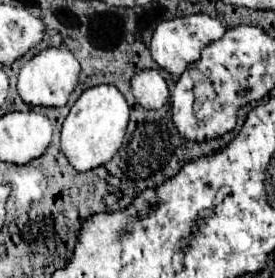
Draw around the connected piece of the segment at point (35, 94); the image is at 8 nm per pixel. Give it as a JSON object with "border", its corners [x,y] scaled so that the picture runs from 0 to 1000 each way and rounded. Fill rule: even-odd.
{"border":[[[178,169],[142,183],[127,205],[113,205],[69,263],[62,291],[62,335],[98,378],[149,378],[149,385],[236,385],[258,327],[273,320],[287,284],[287,219],[258,183]]]}

